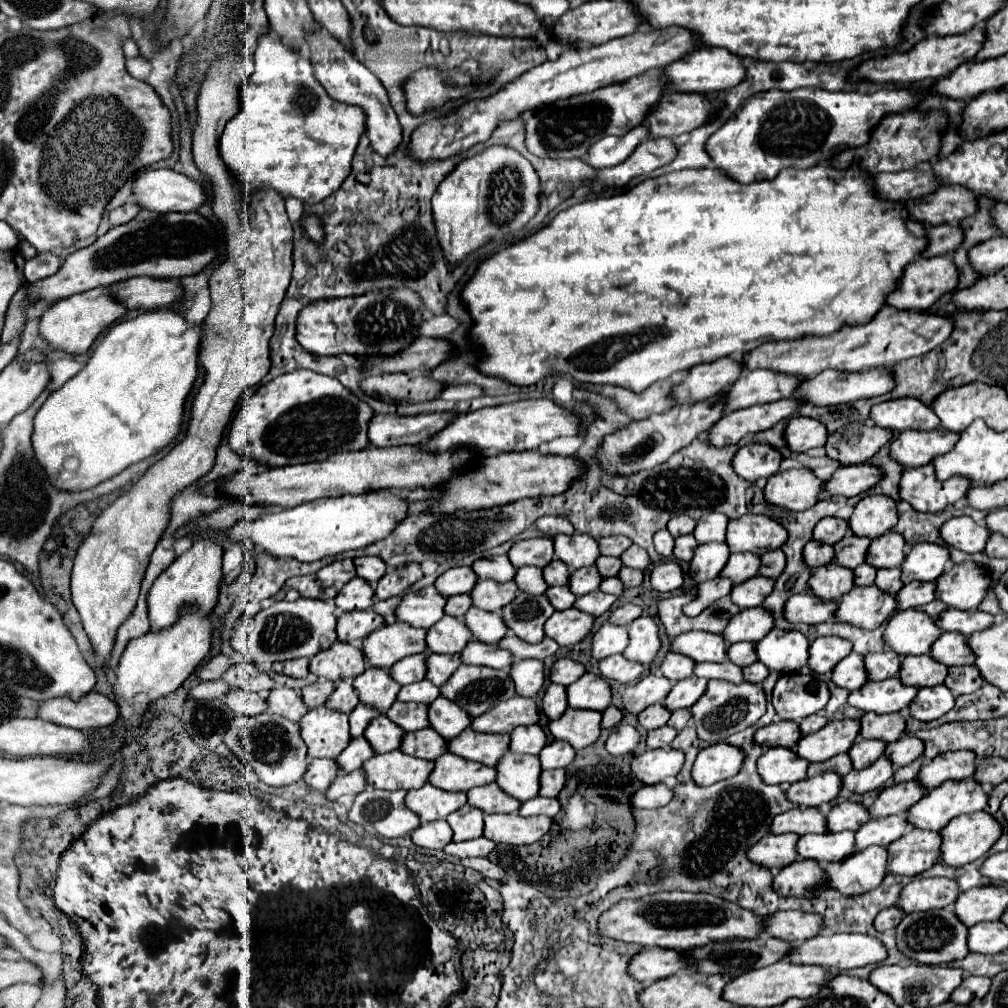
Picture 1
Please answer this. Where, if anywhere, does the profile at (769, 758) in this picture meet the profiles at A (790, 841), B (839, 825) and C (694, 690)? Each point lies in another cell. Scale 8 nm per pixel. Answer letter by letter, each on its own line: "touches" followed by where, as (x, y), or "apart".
A: apart
B: apart
C: apart

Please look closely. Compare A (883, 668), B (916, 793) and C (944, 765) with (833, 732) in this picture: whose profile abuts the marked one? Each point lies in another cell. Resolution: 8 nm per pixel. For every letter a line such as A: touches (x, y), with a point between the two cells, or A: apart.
A: apart
B: apart
C: apart

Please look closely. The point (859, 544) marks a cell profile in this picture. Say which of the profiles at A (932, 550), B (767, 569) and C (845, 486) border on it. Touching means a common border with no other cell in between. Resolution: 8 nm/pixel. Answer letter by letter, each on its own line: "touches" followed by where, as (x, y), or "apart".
A: apart
B: apart
C: apart

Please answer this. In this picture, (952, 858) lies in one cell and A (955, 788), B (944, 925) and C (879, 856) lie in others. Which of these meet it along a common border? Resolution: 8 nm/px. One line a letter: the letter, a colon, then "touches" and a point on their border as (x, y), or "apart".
A: touches (960, 815)
B: apart
C: apart

